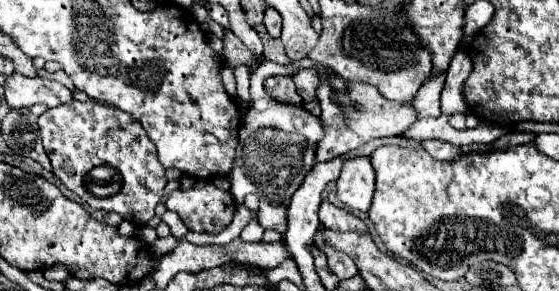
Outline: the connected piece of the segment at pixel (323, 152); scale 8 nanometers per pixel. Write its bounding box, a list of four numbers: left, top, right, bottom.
[316,80,418,162]

